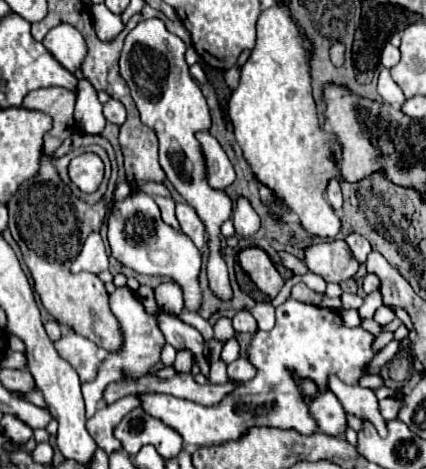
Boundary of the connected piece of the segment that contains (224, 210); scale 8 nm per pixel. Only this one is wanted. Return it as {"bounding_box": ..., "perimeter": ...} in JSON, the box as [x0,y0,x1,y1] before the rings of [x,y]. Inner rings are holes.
{"bounding_box":[120,18,232,298],"perimeter":[[[150,18],[140,22],[124,40],[124,50],[120,56],[120,76],[126,80],[132,90],[132,98],[138,106],[140,118],[146,126],[150,126],[160,142],[160,166],[166,172],[166,178],[174,184],[174,188],[188,200],[190,206],[198,212],[208,230],[210,240],[210,258],[208,258],[208,280],[210,288],[220,298],[230,298],[230,282],[226,264],[220,256],[220,226],[232,214],[232,200],[222,190],[212,190],[206,182],[204,158],[200,144],[196,140],[198,130],[210,128],[210,112],[206,100],[188,74],[188,64],[184,54],[188,44],[178,36],[170,34],[162,20]],[[172,66],[180,66],[180,76],[172,74]]]}

